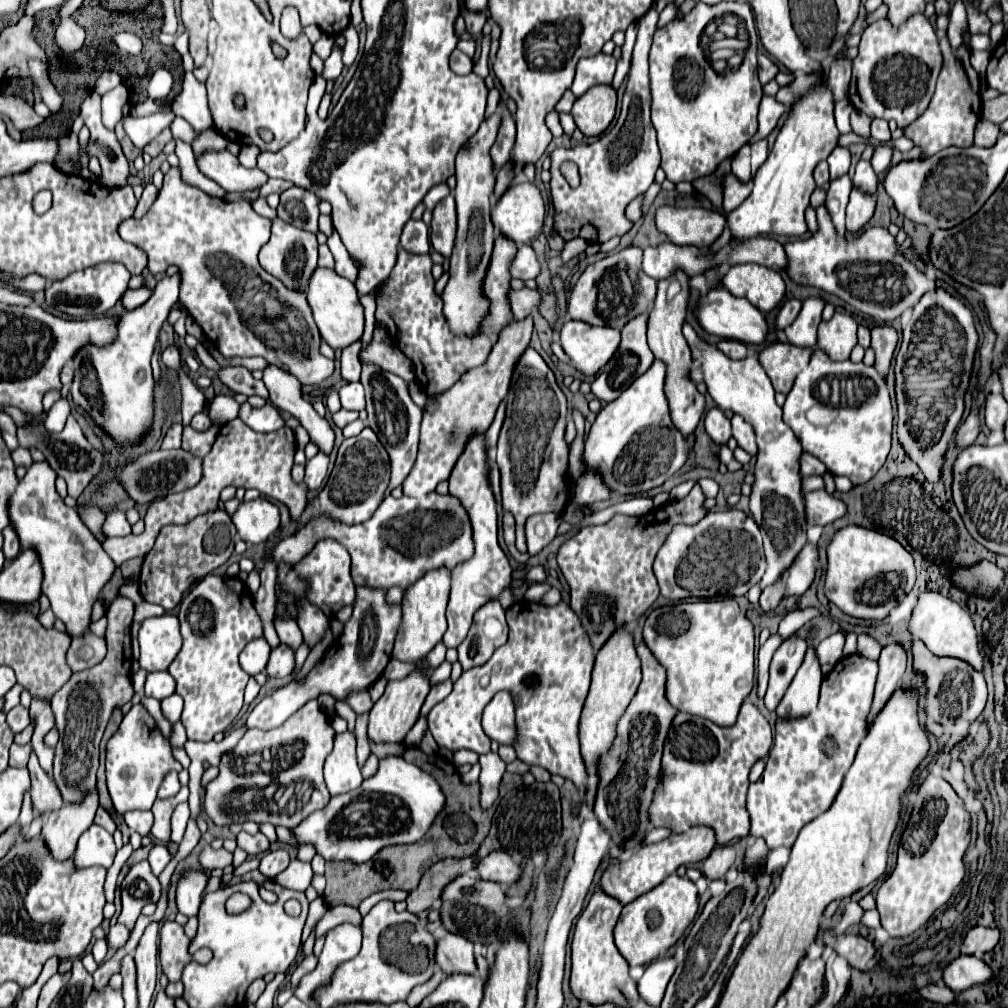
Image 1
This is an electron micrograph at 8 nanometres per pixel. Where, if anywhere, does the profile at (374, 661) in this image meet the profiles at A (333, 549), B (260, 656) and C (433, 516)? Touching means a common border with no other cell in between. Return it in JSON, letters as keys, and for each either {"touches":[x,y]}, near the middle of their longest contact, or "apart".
{"A":{"touches":[355,594]},"B":"apart","C":{"touches":[372,585]}}

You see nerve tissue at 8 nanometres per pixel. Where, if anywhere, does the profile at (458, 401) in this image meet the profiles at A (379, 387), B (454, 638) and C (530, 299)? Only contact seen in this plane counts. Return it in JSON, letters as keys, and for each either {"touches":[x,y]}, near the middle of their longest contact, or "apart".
{"A":{"touches":[417,448]},"B":{"touches":[462,453]},"C":{"touches":[522,318]}}

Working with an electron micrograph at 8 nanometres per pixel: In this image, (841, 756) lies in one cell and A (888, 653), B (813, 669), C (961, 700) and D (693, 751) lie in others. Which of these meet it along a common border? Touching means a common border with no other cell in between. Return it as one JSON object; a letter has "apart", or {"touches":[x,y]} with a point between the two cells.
{"A":{"touches":[872,695]},"B":{"touches":[812,709]},"C":"apart","D":{"touches":[748,812]}}

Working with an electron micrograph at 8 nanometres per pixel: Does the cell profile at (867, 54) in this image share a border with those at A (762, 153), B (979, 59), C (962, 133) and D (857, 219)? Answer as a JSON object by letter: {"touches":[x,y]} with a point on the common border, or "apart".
{"A":"apart","B":"apart","C":{"touches":[934,87]},"D":"apart"}

